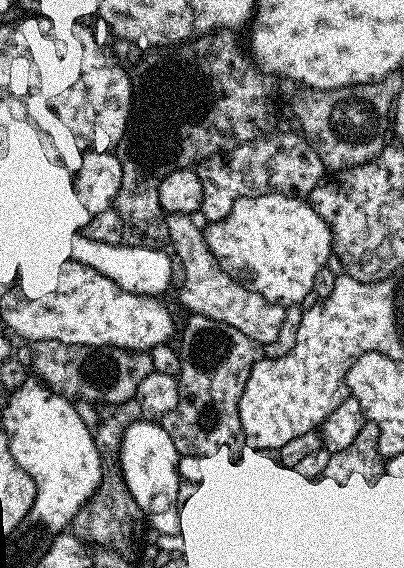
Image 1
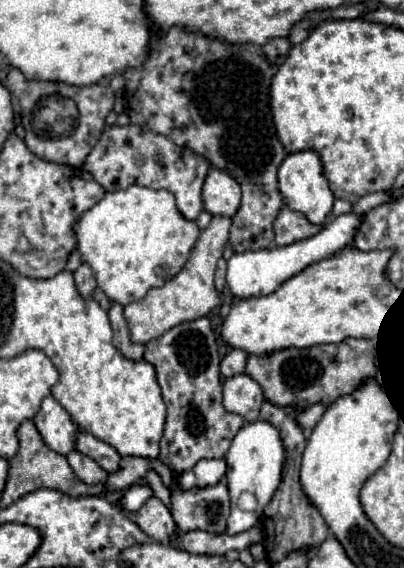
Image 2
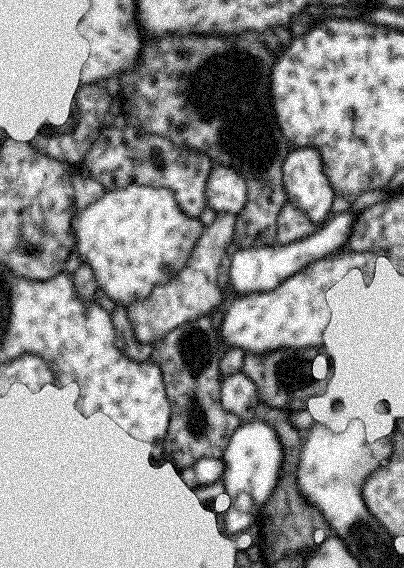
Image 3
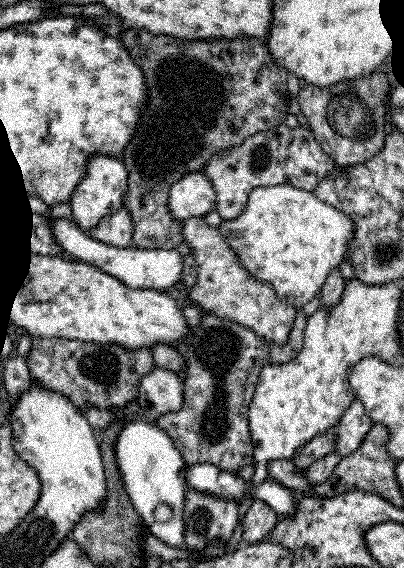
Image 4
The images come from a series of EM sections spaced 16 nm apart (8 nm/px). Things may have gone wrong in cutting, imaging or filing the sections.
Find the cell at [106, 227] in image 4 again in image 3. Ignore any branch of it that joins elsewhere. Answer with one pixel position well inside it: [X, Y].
[292, 223]

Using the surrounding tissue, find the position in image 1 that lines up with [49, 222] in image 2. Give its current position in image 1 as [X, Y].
[359, 227]

